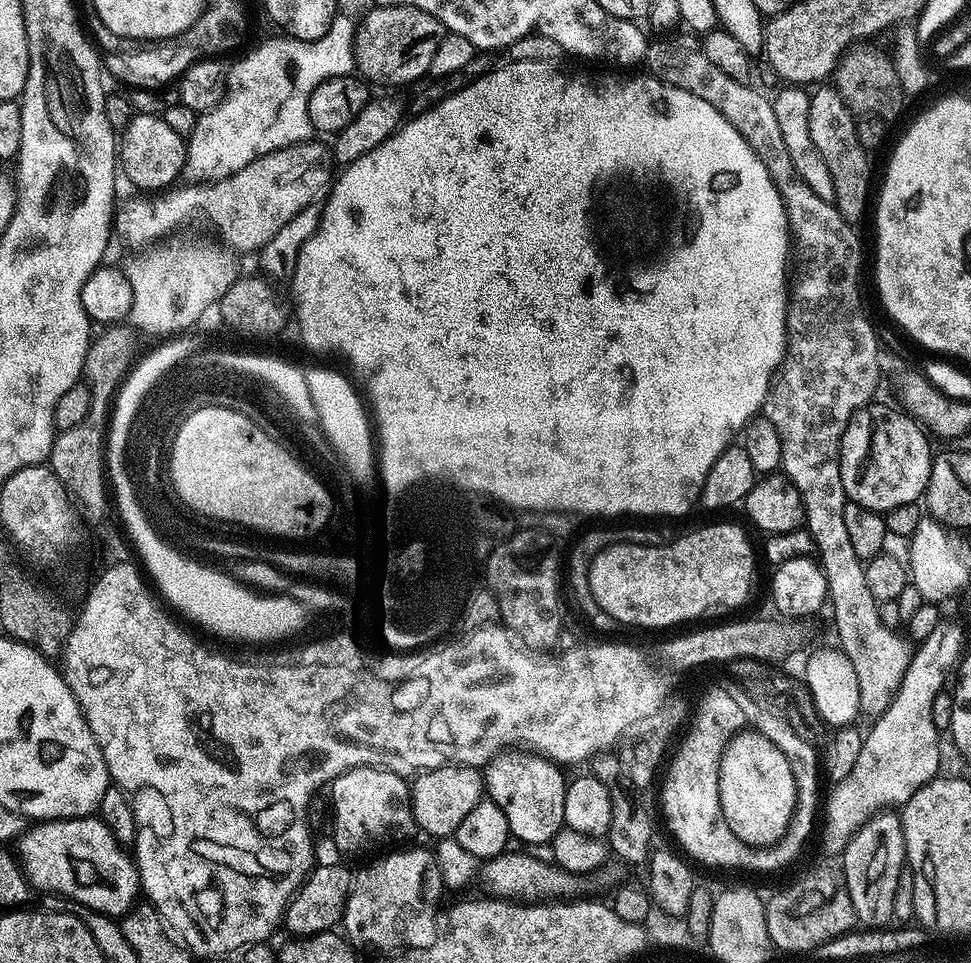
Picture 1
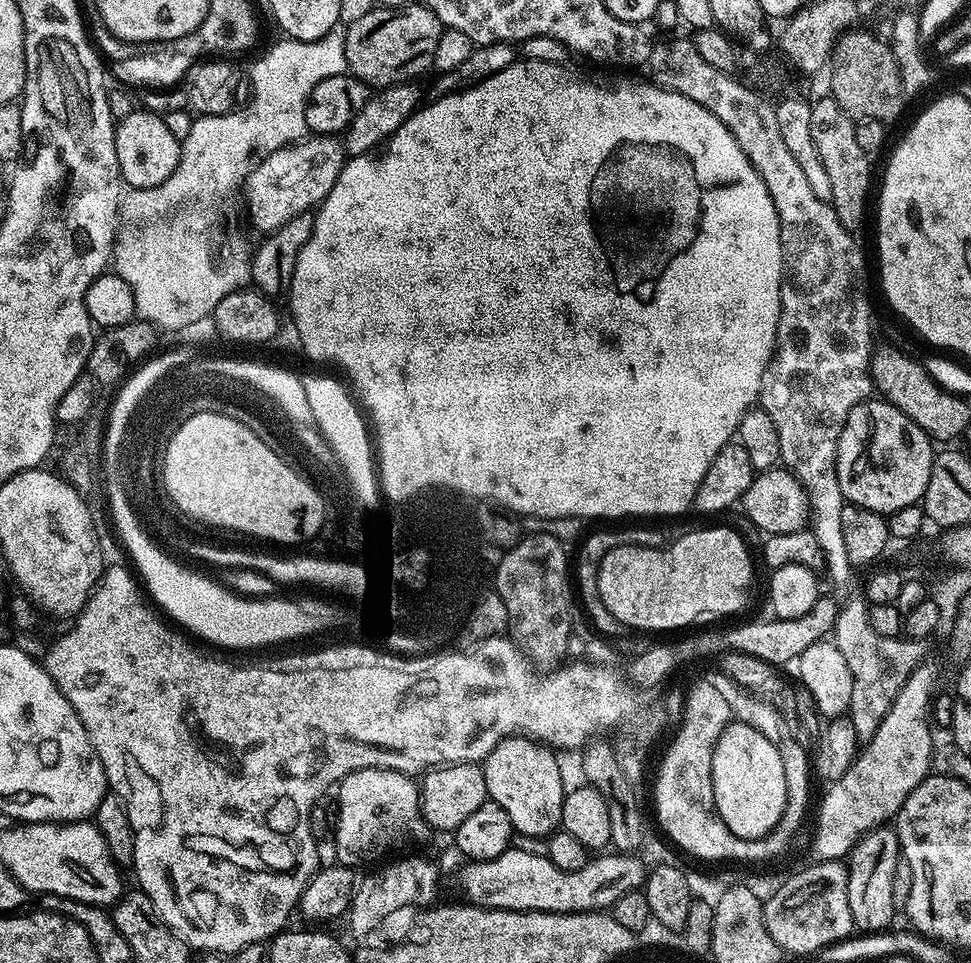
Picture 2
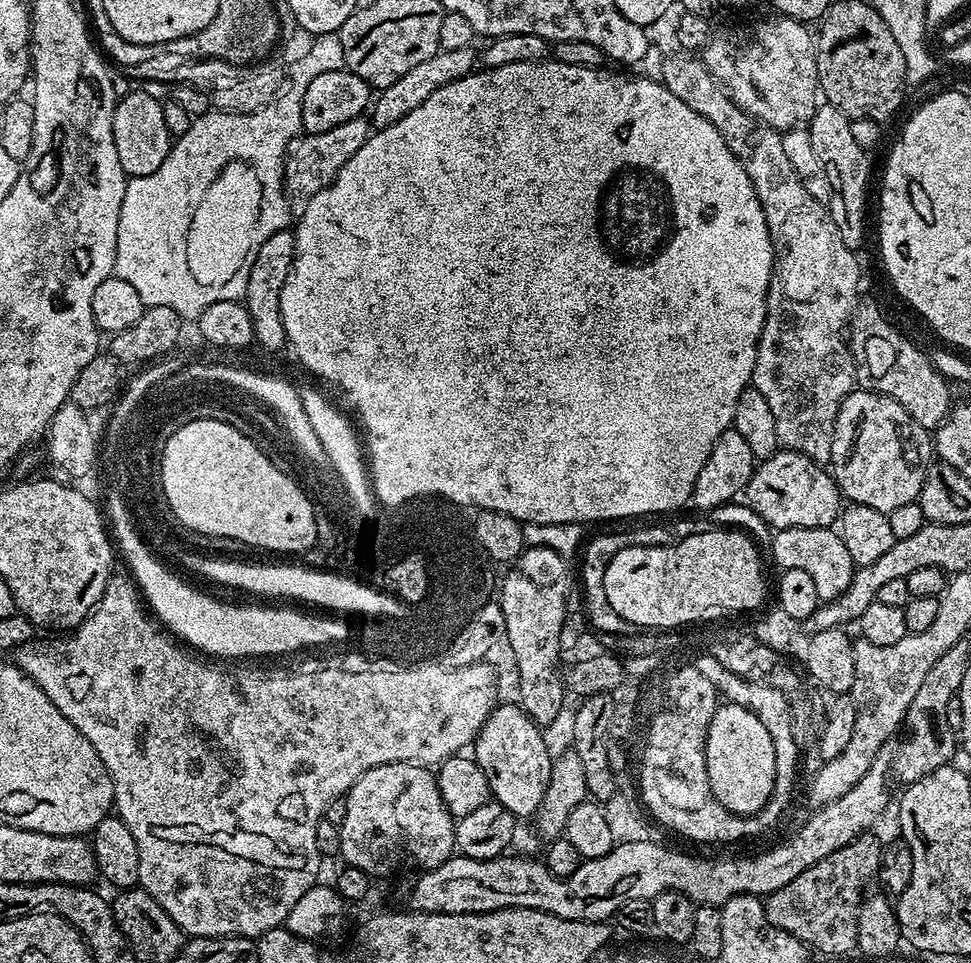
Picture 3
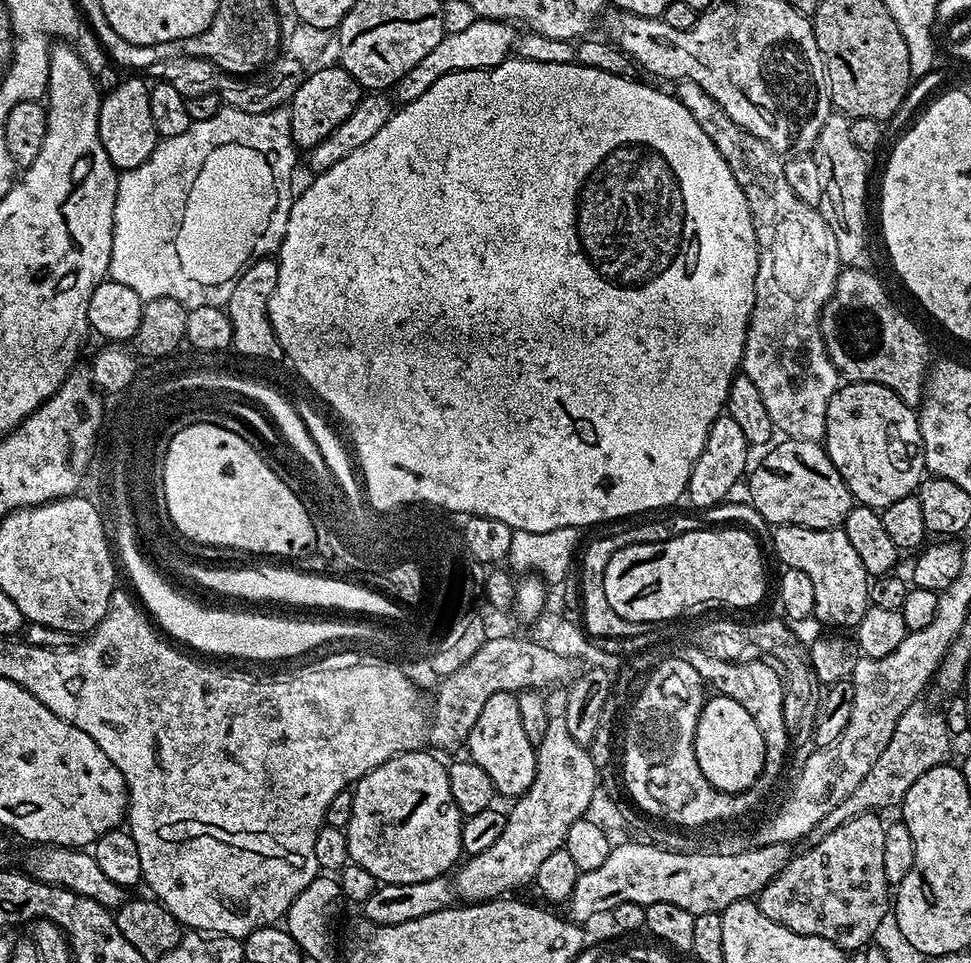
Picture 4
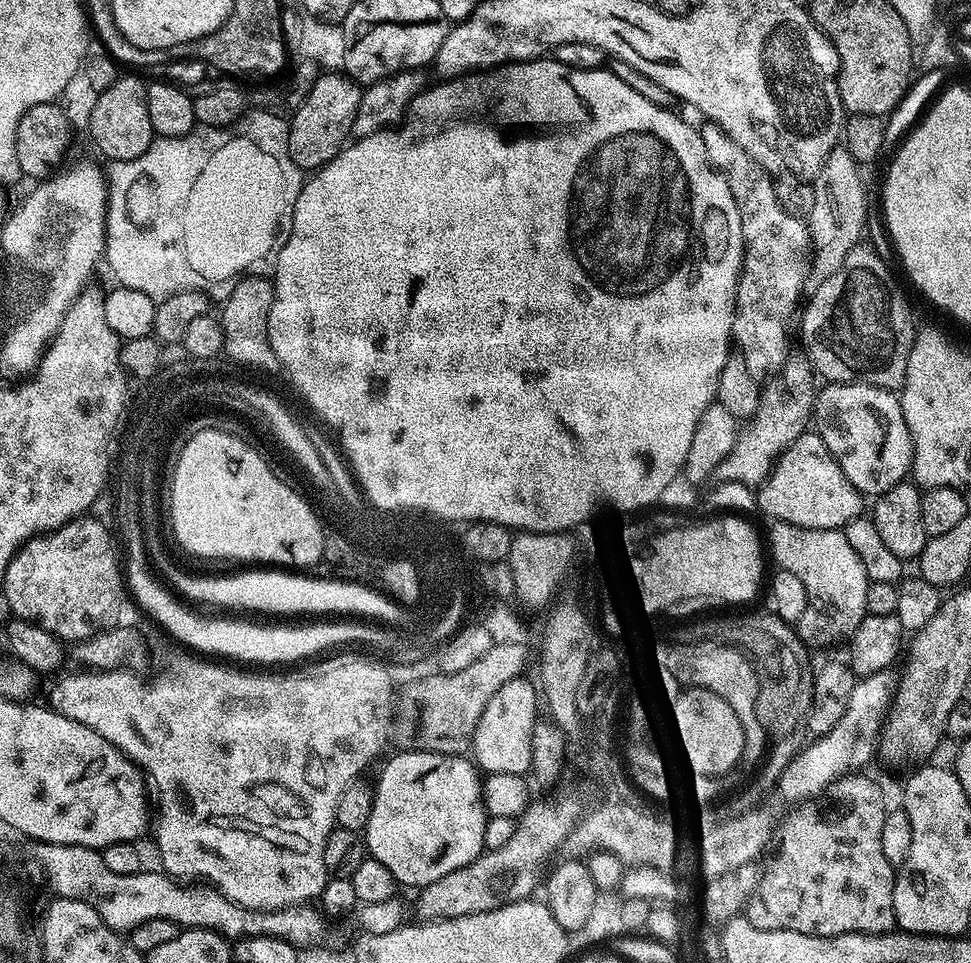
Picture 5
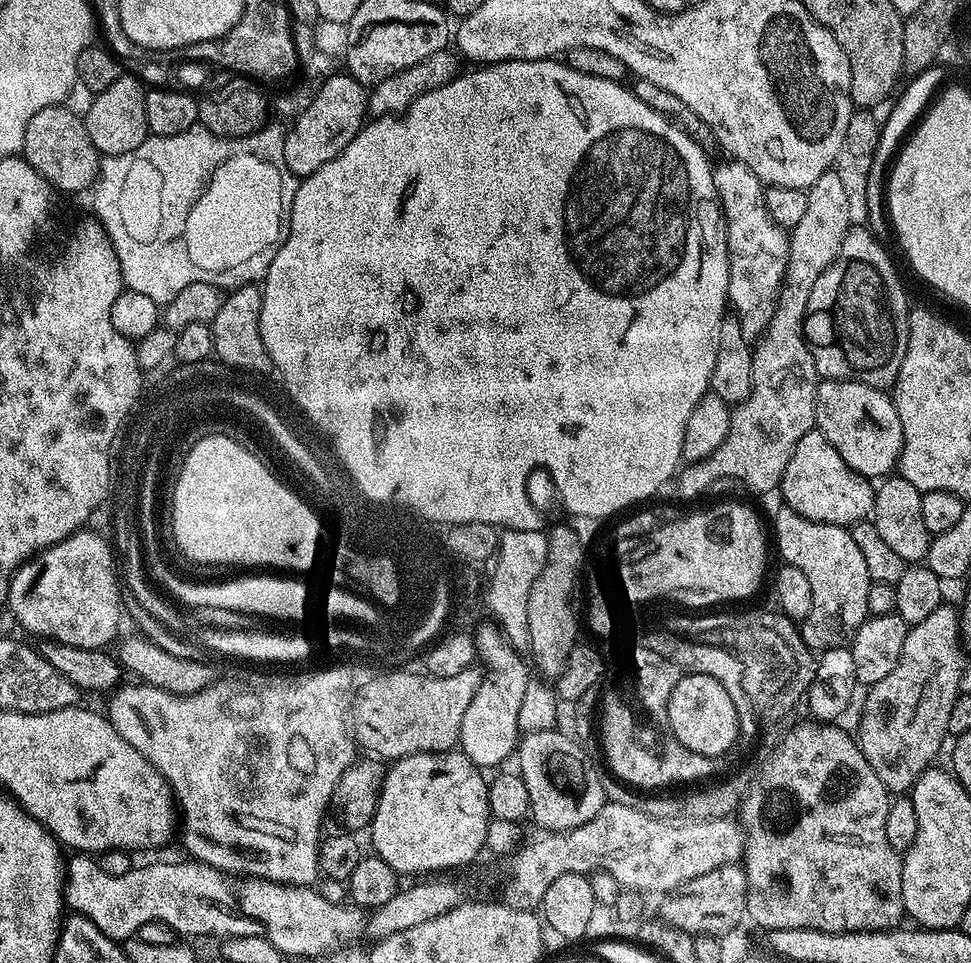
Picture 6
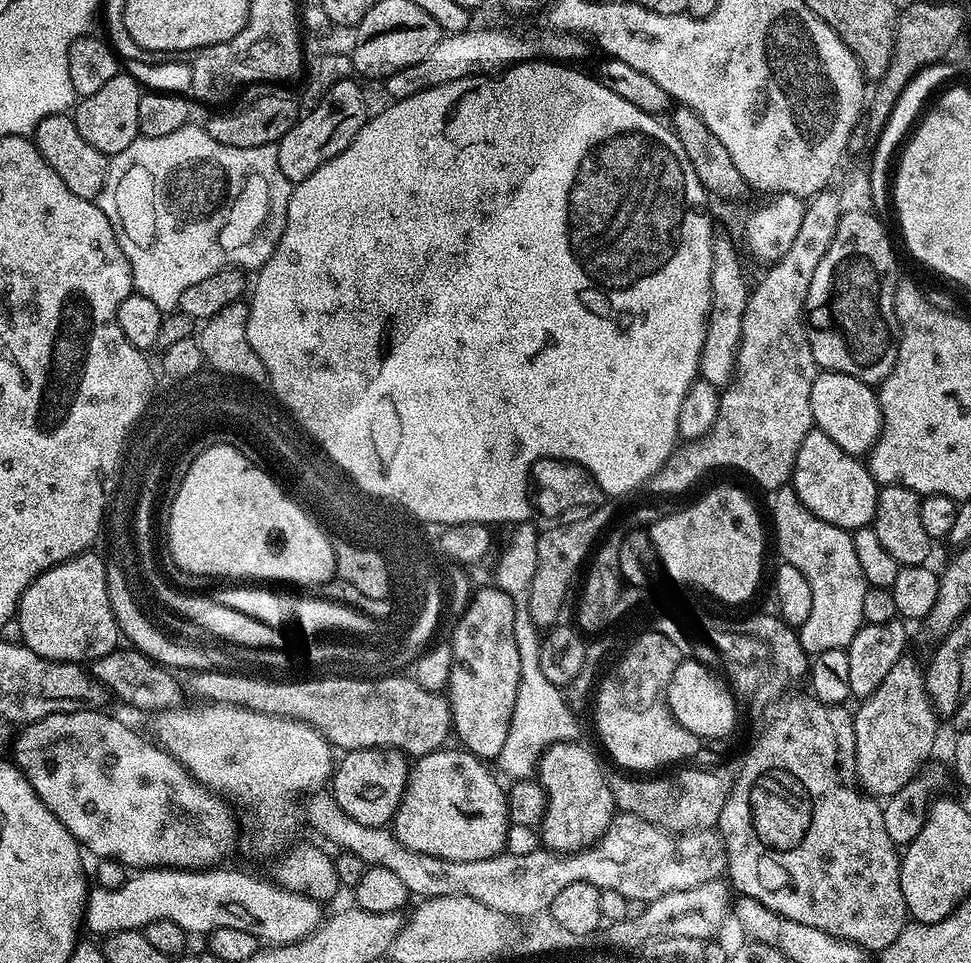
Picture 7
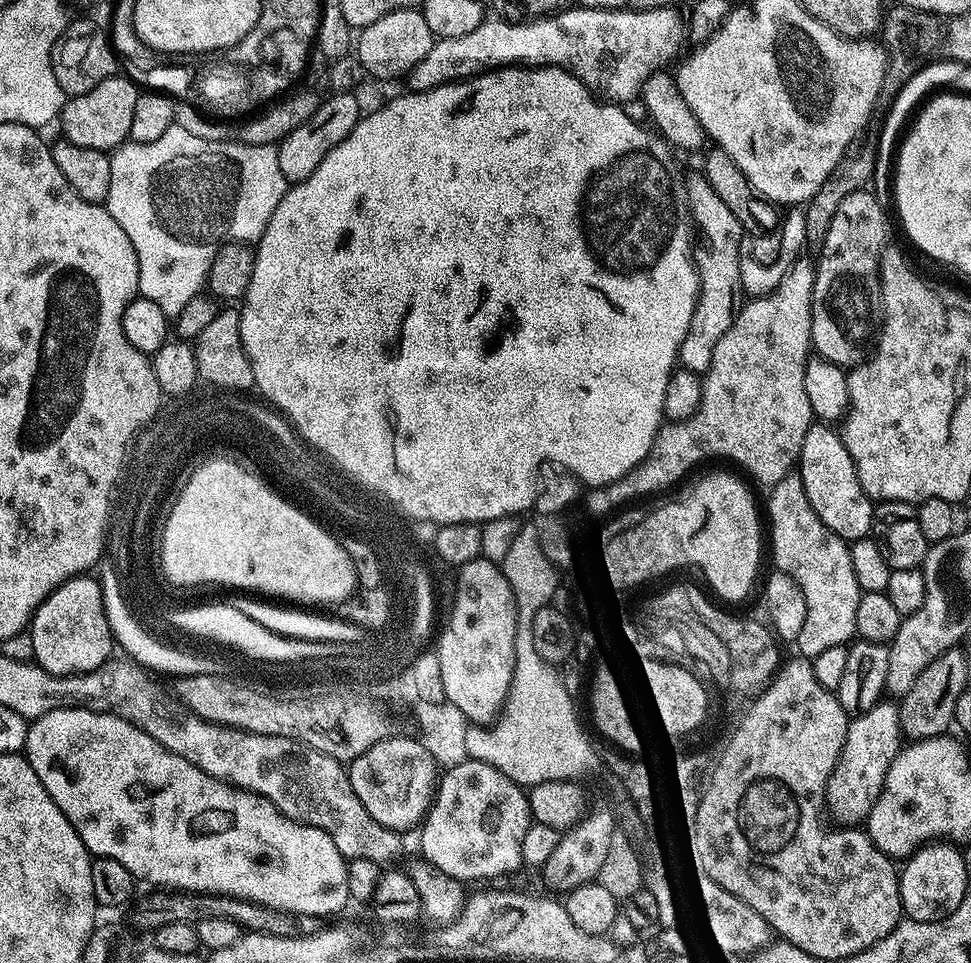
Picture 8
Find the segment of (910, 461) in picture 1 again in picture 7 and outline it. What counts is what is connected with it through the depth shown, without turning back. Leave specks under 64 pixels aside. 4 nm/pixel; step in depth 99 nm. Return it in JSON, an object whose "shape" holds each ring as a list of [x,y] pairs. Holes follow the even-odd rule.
{"shape":[[[817,371],[814,386],[810,386],[810,410],[813,425],[834,438],[834,442],[851,456],[867,457],[878,442],[884,425],[877,389],[841,372]]]}

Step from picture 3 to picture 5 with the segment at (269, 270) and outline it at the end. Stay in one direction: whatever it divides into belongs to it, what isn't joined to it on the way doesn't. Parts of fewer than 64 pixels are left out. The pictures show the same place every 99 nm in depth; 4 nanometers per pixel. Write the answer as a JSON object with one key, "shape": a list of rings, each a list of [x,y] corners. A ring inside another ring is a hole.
{"shape":[[[245,276],[237,280],[234,290],[223,301],[218,319],[224,331],[223,355],[233,364],[244,364],[248,370],[261,368],[264,372],[281,371],[278,354],[270,346],[268,319],[274,302],[273,281],[268,276]]]}

